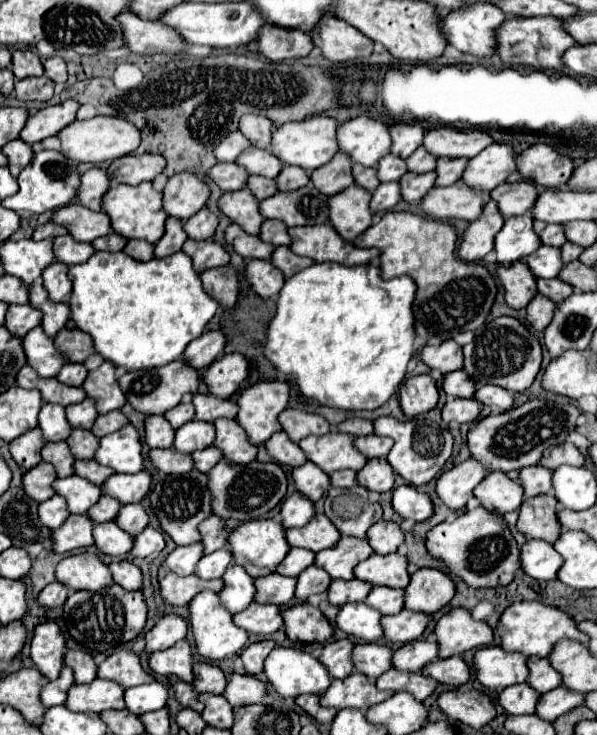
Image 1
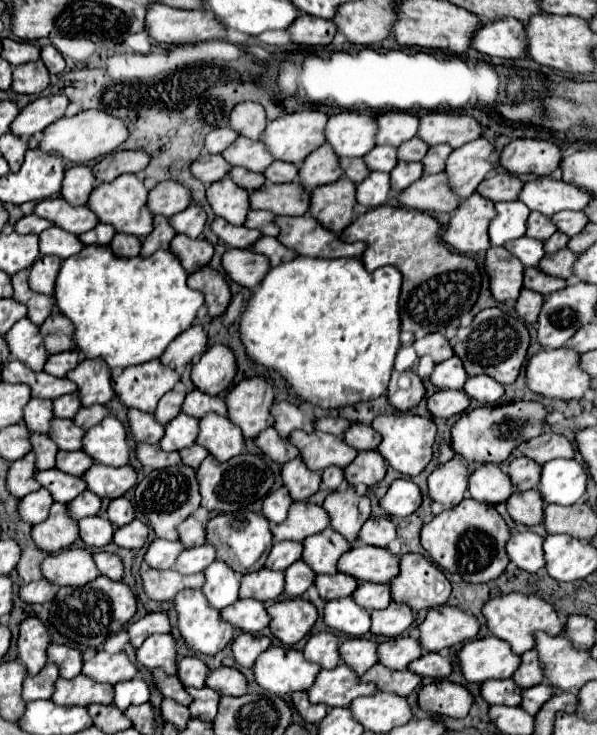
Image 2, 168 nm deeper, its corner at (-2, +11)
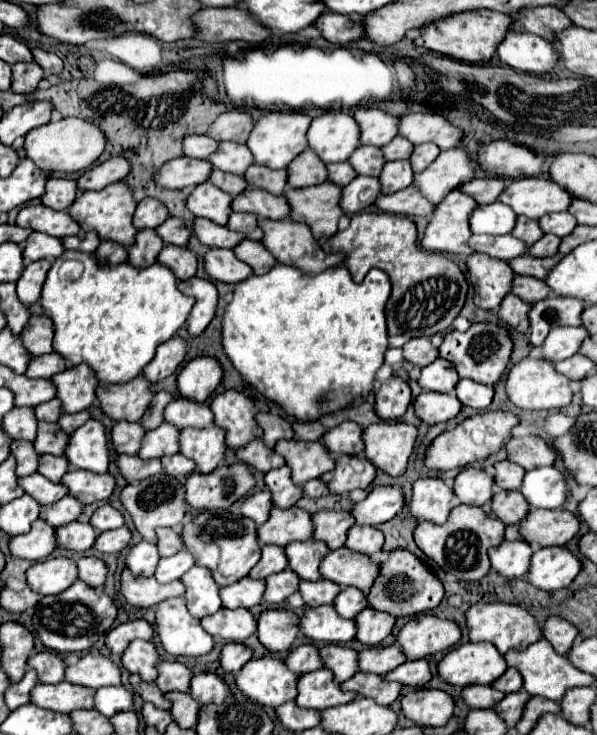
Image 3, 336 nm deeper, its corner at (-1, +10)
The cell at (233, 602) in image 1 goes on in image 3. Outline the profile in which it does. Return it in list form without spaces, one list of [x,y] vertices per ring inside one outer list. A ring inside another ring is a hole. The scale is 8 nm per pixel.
[[[191,567],[185,577],[181,577],[185,585],[185,603],[193,617],[203,619],[221,609],[219,587],[213,585],[213,575],[205,567]]]

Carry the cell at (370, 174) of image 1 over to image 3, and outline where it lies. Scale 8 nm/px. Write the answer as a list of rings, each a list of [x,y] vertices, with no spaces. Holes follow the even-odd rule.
[[[349,161],[329,163],[327,171],[329,171],[329,181],[335,183],[335,185],[339,185],[339,187],[345,187],[349,181],[353,181],[353,177],[357,177],[357,173],[349,165]]]

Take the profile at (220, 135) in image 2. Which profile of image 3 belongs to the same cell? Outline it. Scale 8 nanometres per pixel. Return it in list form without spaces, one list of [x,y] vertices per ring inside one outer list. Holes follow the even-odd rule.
[[[189,135],[183,139],[183,155],[191,159],[207,159],[217,149],[217,145],[219,143],[207,135]]]

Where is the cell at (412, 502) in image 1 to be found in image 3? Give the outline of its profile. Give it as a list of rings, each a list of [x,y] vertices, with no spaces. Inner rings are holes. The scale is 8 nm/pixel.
[[[375,487],[363,501],[353,503],[351,515],[357,525],[377,527],[401,513],[403,505],[405,497],[399,487]]]

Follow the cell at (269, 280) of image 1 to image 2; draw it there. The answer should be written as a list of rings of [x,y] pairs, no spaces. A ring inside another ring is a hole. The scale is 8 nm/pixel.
[[[228,250],[222,256],[222,266],[234,282],[246,288],[256,288],[256,284],[270,272],[268,258],[254,250]]]

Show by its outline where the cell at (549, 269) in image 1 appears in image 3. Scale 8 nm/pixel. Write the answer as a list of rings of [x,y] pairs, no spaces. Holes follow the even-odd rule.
[[[471,235],[467,245],[477,253],[485,253],[485,255],[489,255],[493,259],[501,259],[501,261],[509,261],[513,257],[527,253],[527,247],[521,245],[521,241],[517,241],[513,235],[497,235],[497,237]]]

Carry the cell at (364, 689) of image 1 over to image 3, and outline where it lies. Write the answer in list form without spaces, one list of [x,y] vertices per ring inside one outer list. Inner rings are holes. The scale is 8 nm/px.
[[[317,669],[299,677],[295,703],[303,709],[323,711],[327,707],[349,703],[355,697],[355,693],[343,693],[339,689],[339,683],[333,681],[333,673],[329,673],[329,669]]]

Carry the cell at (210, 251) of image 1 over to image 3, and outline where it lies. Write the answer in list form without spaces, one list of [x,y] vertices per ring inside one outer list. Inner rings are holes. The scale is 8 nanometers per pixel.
[[[165,245],[157,257],[157,263],[171,269],[179,281],[191,279],[197,271],[197,255],[187,247]]]

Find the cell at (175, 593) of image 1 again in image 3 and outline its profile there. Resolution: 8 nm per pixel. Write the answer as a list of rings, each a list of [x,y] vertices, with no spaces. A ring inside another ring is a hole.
[[[123,569],[121,573],[121,595],[127,599],[129,605],[139,609],[153,607],[165,599],[179,597],[183,593],[185,587],[181,587],[181,581],[161,585],[153,581],[153,577],[133,577],[127,569]]]

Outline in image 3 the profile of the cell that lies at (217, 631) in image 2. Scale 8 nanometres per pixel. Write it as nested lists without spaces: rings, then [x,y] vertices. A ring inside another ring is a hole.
[[[183,597],[161,601],[155,607],[155,629],[163,649],[175,657],[207,655],[215,643],[213,637],[201,629],[199,619],[189,615]]]

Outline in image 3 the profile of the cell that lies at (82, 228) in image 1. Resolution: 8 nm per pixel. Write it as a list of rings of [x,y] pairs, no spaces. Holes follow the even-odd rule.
[[[29,205],[23,207],[17,215],[15,221],[19,227],[27,227],[33,231],[41,231],[53,237],[67,237],[67,235],[77,235],[79,225],[65,213],[65,211],[53,211],[45,205]]]

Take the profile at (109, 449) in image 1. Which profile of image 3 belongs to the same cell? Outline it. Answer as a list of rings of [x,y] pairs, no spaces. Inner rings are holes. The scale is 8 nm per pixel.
[[[89,419],[75,433],[71,433],[65,447],[65,457],[71,469],[107,473],[109,437],[103,425],[95,419]]]

